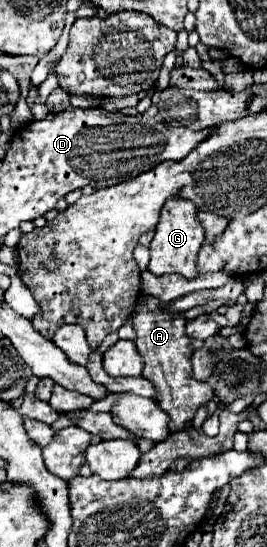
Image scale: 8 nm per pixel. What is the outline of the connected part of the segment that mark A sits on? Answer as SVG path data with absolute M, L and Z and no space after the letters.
M148 296L132 318L132 326L138 334L136 348L146 362L142 376L156 386L156 402L170 416L170 432L180 432L188 428L196 410L214 400L214 390L208 386L208 382L194 380L192 376L190 358L194 350L190 348L190 338L186 336L186 322L188 320L182 312L170 312L168 304L162 304L154 296Z

